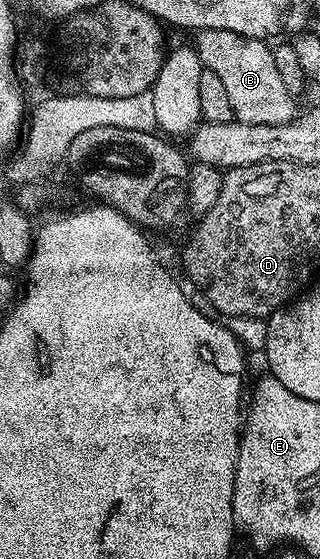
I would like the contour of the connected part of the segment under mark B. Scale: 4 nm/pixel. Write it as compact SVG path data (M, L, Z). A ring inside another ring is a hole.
M201 29L195 37L196 54L205 69L214 71L214 75L222 79L235 120L247 125L281 125L296 120L297 102L286 91L282 75L278 75L278 66L272 54L273 46L267 40L217 29Z

